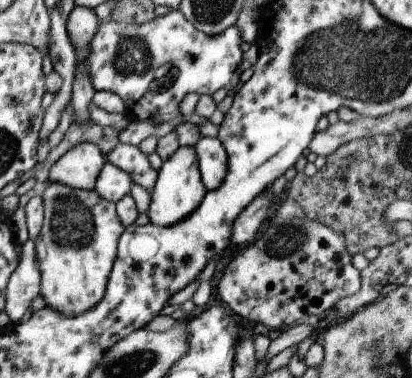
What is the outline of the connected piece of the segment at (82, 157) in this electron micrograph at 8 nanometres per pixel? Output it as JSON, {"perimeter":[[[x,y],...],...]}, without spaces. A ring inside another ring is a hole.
{"perimeter":[[[81,142],[50,162],[48,181],[78,190],[93,190],[95,178],[105,163],[105,156],[93,143]]]}

